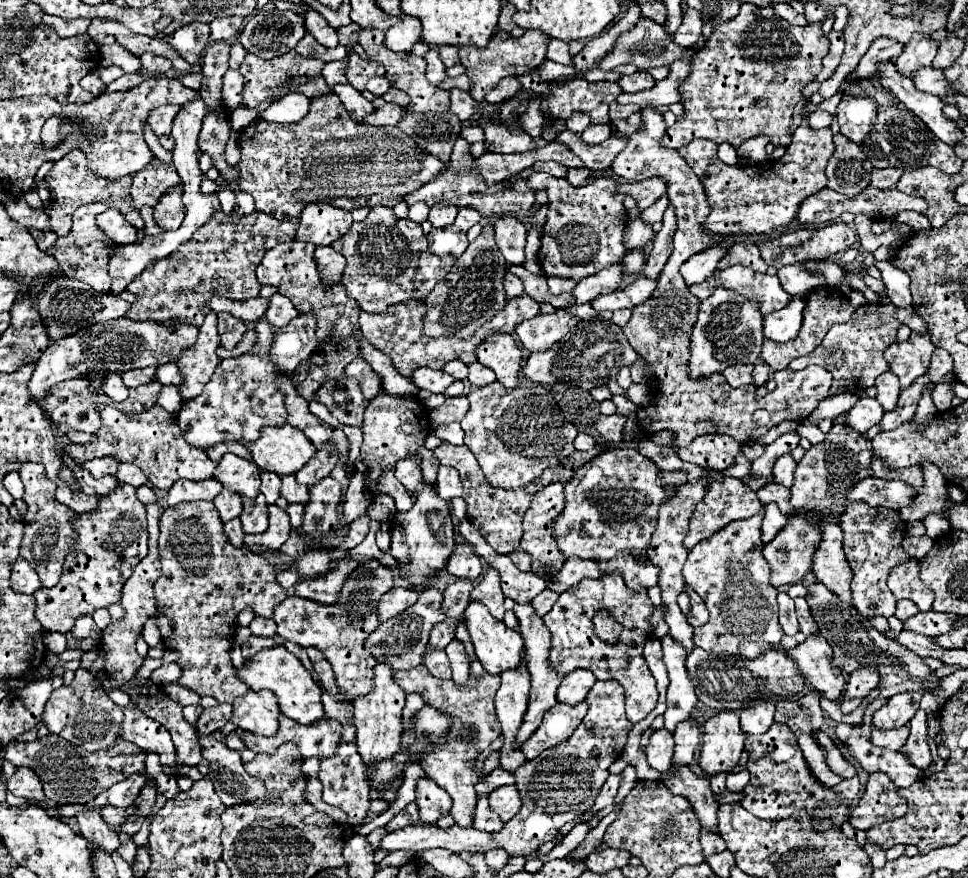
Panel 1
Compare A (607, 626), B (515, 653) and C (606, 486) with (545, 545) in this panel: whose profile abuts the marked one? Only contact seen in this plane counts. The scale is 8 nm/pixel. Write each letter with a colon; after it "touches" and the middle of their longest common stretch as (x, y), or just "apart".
A: apart
B: apart
C: touches (552, 522)

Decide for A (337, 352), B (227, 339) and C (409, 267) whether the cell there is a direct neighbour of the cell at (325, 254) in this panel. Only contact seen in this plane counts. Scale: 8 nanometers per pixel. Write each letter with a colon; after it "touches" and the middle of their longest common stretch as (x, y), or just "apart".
A: touches (320, 270)
B: apart
C: touches (343, 257)

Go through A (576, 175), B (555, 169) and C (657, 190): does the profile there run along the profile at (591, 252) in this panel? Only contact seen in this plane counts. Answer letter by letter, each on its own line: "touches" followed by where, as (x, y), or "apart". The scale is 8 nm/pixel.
A: touches (573, 185)
B: touches (549, 173)
C: touches (619, 191)

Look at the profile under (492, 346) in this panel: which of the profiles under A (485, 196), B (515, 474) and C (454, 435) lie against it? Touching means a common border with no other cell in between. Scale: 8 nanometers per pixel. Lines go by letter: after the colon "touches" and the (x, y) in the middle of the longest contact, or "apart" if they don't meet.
A: apart
B: touches (505, 386)
C: apart

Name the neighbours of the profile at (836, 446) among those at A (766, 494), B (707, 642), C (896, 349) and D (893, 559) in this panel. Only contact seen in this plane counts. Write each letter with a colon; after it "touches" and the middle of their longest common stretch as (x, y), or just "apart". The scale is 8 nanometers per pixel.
A: touches (790, 503)
B: touches (770, 570)
C: apart
D: touches (843, 511)

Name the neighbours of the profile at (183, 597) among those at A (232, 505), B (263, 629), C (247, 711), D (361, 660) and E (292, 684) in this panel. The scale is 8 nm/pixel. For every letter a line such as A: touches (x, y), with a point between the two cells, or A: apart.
A: touches (217, 512)
B: touches (264, 617)
C: touches (239, 696)
D: touches (277, 604)
E: touches (242, 680)

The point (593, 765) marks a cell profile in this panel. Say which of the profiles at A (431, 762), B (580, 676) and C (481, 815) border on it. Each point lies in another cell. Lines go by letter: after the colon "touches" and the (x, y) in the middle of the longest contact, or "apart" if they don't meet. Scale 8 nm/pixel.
A: touches (462, 827)
B: touches (589, 691)
C: touches (488, 831)

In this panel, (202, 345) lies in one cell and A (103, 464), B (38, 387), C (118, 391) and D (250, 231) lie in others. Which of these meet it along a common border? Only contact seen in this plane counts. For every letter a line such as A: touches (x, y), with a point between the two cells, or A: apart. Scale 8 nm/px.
A: apart
B: touches (190, 347)
C: apart
D: touches (203, 319)

